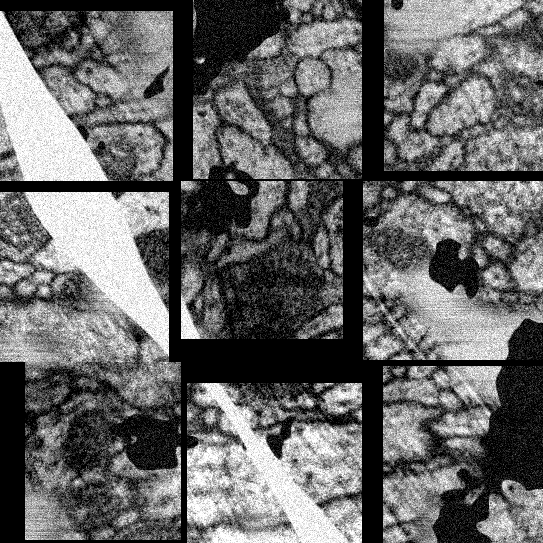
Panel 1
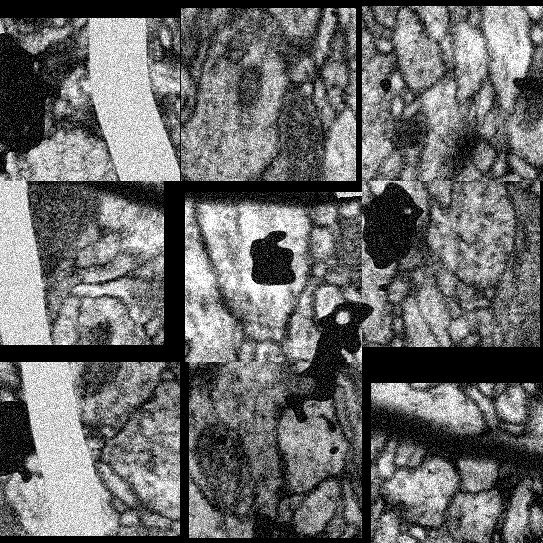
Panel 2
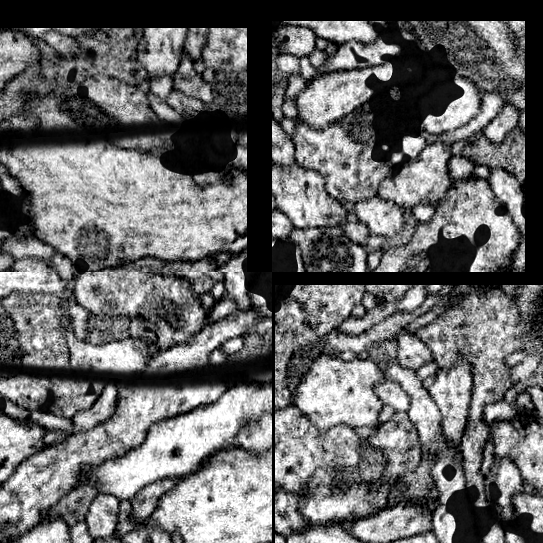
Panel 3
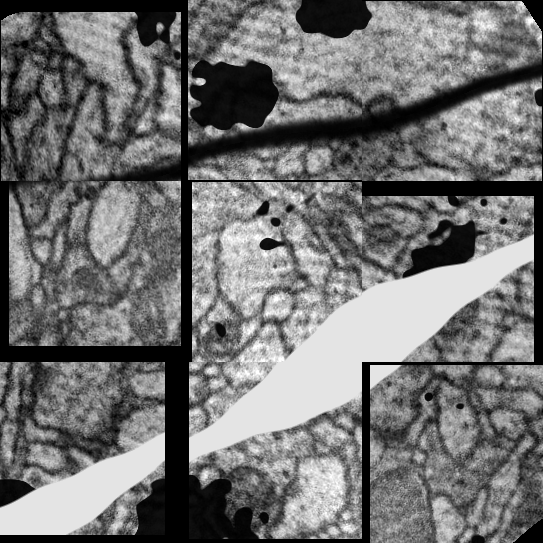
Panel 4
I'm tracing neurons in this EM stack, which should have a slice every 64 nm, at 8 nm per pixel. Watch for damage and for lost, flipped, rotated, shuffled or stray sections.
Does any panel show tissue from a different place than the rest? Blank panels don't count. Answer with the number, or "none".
none

